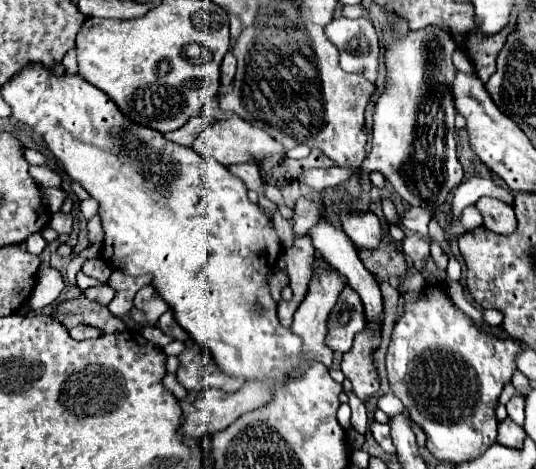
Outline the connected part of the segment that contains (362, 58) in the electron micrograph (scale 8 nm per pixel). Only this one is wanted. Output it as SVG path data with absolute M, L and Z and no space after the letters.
M334 18L332 24L326 26L326 36L340 50L344 72L360 74L378 88L380 44L372 22L368 18Z

